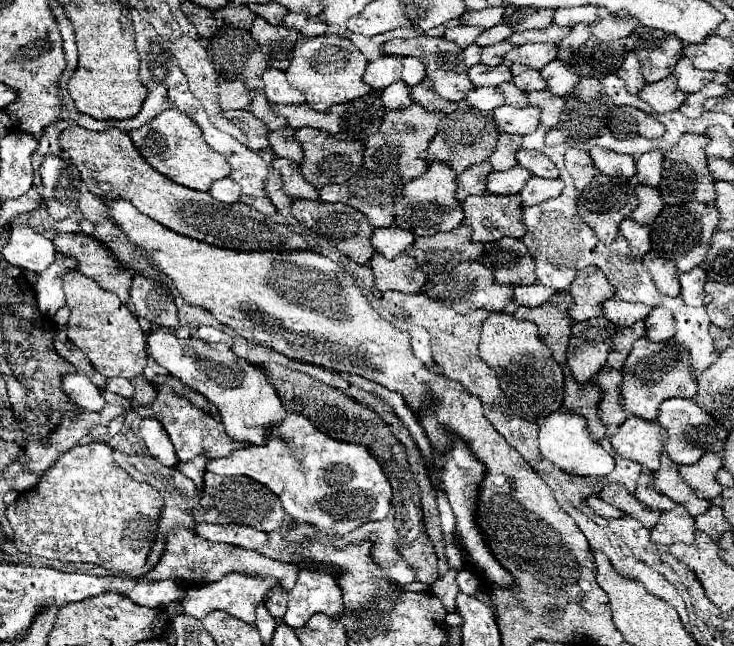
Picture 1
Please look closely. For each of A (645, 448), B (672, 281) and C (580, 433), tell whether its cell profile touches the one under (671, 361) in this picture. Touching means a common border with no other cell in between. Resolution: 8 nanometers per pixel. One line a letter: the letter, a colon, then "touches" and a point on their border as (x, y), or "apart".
A: touches (642, 417)
B: apart
C: apart

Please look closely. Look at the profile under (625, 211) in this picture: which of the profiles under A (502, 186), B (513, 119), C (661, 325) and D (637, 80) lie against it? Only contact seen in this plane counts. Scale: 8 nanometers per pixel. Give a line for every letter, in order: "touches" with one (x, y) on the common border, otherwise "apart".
A: apart
B: apart
C: apart
D: apart

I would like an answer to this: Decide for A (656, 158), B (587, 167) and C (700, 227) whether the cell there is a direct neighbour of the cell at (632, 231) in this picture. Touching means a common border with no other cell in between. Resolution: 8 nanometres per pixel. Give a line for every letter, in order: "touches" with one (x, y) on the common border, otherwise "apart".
A: apart
B: apart
C: touches (650, 237)

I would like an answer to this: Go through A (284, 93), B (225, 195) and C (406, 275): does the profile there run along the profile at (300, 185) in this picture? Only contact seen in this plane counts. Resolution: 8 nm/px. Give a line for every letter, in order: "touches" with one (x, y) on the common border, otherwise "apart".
A: apart
B: apart
C: apart

